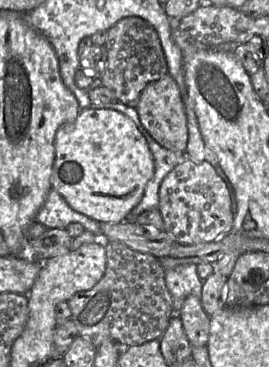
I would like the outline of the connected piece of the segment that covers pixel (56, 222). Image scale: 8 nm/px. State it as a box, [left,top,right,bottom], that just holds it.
[35,188,102,237]

